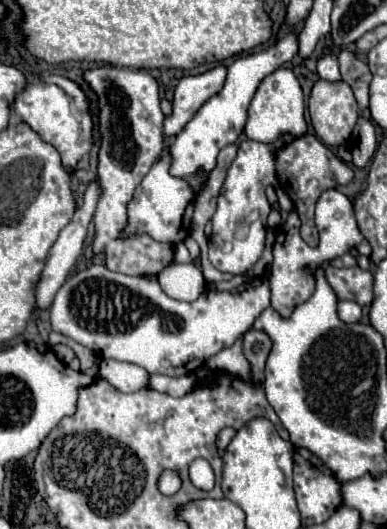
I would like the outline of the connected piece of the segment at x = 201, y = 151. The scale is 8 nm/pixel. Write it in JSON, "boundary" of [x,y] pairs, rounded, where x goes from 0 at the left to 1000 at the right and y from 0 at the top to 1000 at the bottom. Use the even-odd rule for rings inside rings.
{"boundary":[[[749,60],[739,72],[729,72],[724,79],[698,87],[693,95],[677,95],[677,98],[661,98],[661,102],[646,102],[646,106],[625,106],[605,121],[594,121],[579,166],[563,178],[553,178],[512,208],[512,216],[481,234],[481,242],[455,257],[455,265],[439,280],[439,291],[444,291],[439,325],[450,333],[481,336],[506,359],[517,359],[517,348],[532,344],[537,325],[553,318],[563,284],[574,284],[589,272],[605,272],[615,265],[615,257],[625,253],[636,223],[641,223],[646,189],[651,189],[667,159],[677,155],[677,147],[687,140],[708,136],[718,125],[755,113],[755,106],[765,98],[770,98],[770,76],[765,76],[765,64]],[[517,321],[527,321],[527,325],[517,325]]]}

